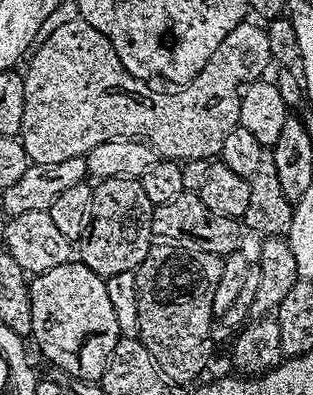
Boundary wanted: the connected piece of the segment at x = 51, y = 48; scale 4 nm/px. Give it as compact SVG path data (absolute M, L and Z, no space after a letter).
M80 17L68 21L68 25L60 25L60 29L45 36L37 44L36 50L29 56L30 68L24 71L26 112L20 138L31 164L44 167L53 163L65 165L69 159L81 160L104 142L137 140L139 137L153 144L162 159L210 161L221 156L224 137L228 137L228 133L239 126L242 117L244 85L261 80L265 76L262 74L265 73L266 66L272 63L267 28L257 22L250 22L244 21L232 29L208 65L204 65L204 69L191 83L185 84L181 89L166 89L170 91L157 91L156 88L149 87L151 84L147 80L137 79L120 61L112 41L108 41L104 33Z

